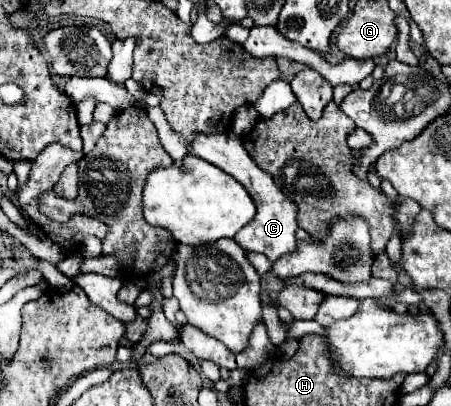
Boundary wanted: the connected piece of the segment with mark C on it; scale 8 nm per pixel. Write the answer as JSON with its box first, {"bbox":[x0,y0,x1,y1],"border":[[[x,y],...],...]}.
{"bbox":[189,133,297,261],"border":[[[225,133],[223,135],[195,135],[193,143],[189,143],[189,153],[213,163],[219,169],[223,169],[225,173],[235,177],[249,191],[251,199],[257,205],[257,215],[233,239],[239,245],[243,245],[243,249],[263,253],[269,261],[275,261],[281,255],[295,251],[295,247],[297,247],[297,239],[295,239],[297,205],[287,195],[283,195],[283,191],[273,183],[271,175],[267,175],[263,169],[259,169],[255,165],[255,161],[245,151],[243,143],[239,143],[239,141],[241,139],[235,133],[229,133],[229,135],[225,135]]]}

